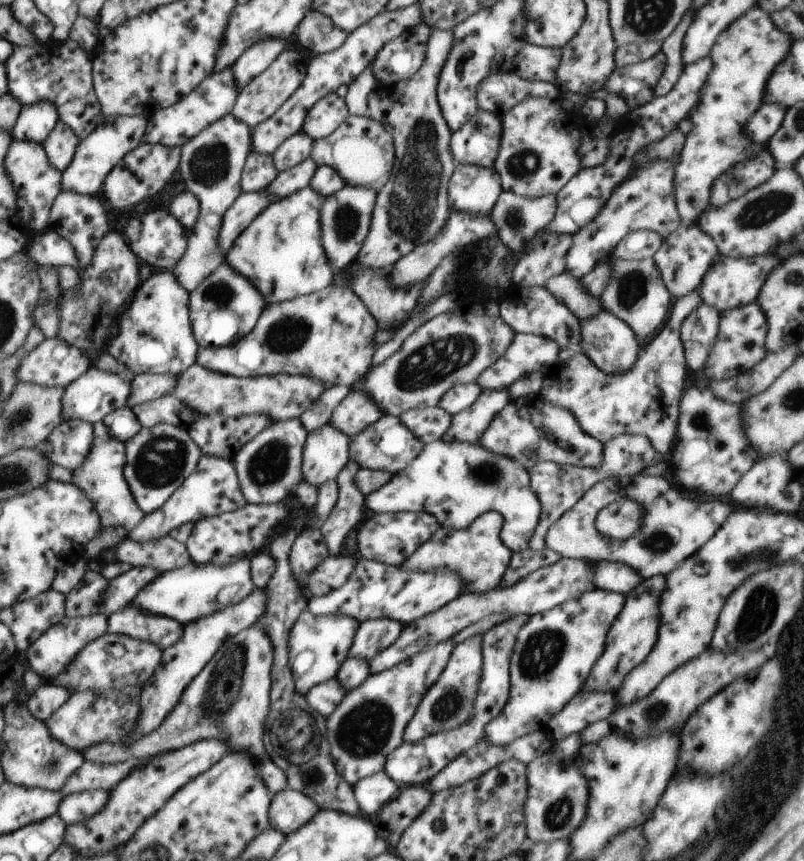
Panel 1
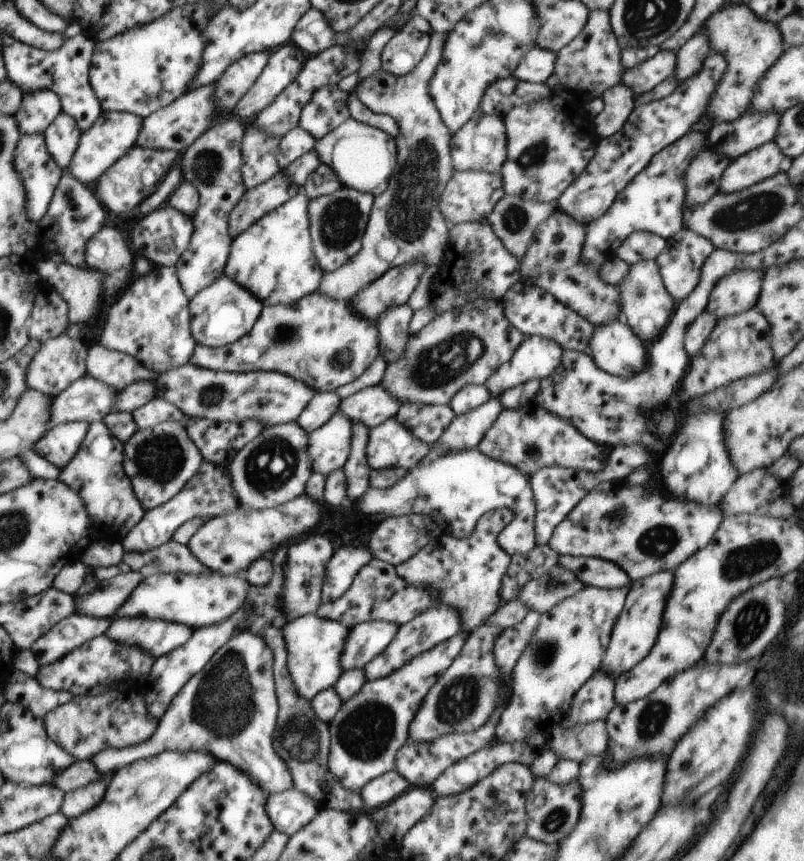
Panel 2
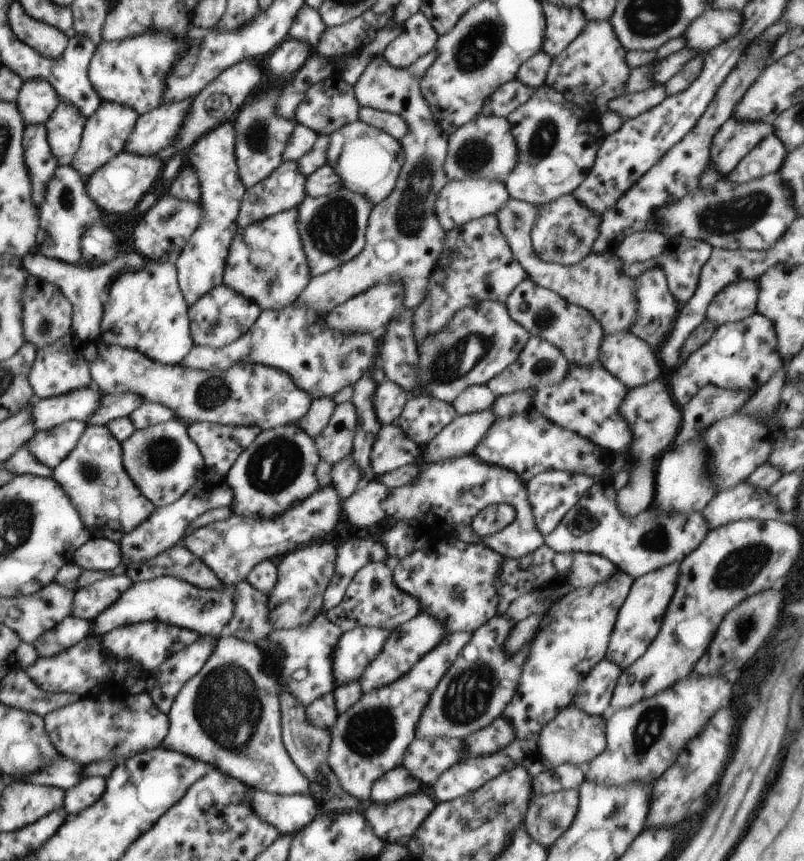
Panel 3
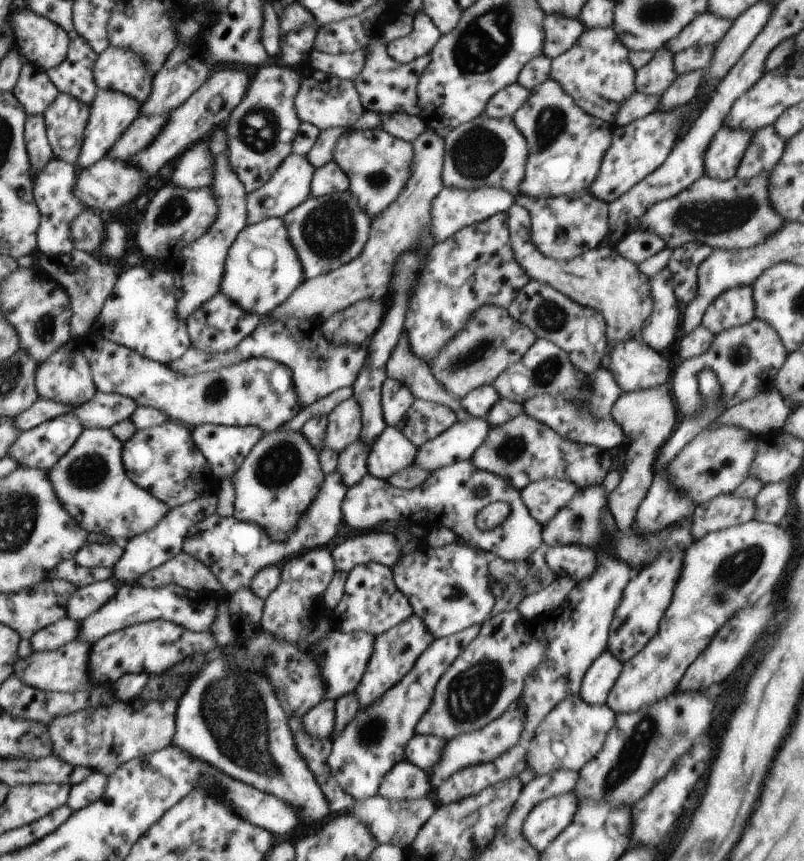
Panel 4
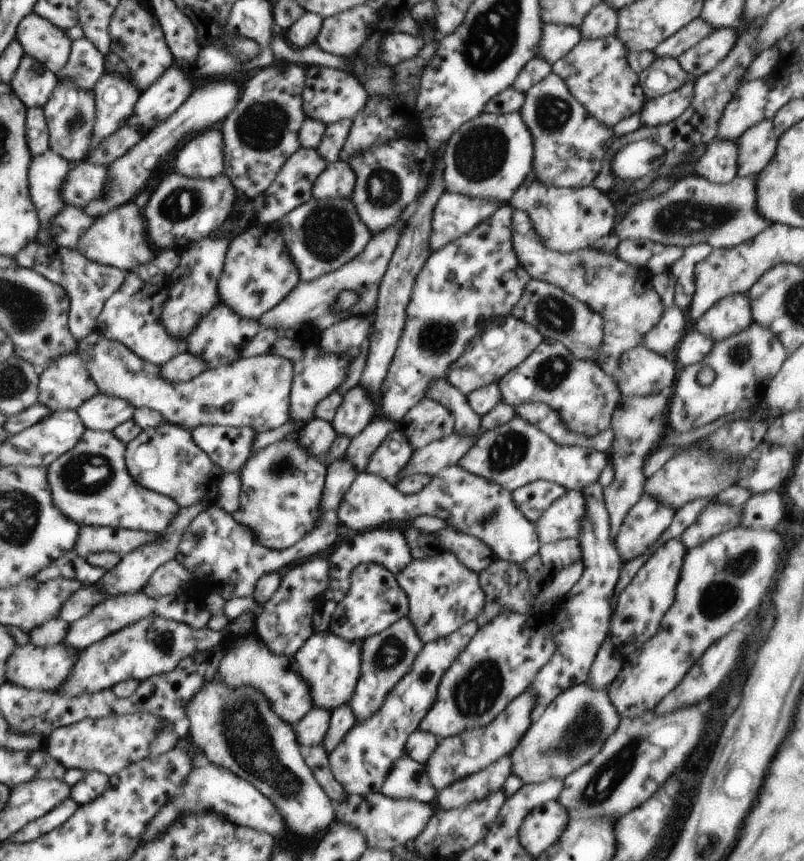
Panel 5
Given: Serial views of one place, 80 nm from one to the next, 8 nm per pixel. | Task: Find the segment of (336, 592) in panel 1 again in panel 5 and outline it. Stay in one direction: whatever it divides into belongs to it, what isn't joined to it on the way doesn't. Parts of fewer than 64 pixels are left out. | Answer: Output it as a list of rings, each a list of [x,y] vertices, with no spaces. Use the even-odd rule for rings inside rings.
[[[360,564],[350,574],[350,588],[336,604],[327,631],[345,640],[365,640],[390,628],[409,612],[408,598],[395,575],[380,564]]]

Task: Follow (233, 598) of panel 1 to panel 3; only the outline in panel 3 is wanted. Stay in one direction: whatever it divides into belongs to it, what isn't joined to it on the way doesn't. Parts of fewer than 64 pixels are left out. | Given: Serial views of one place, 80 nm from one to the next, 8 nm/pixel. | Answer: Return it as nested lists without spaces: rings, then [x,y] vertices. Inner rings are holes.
[[[158,577],[151,581],[133,583],[106,610],[90,621],[91,634],[101,637],[106,632],[144,621],[162,621],[188,630],[201,636],[218,636],[233,615],[233,590],[235,586],[224,585],[224,589],[199,589],[186,581],[174,577]]]

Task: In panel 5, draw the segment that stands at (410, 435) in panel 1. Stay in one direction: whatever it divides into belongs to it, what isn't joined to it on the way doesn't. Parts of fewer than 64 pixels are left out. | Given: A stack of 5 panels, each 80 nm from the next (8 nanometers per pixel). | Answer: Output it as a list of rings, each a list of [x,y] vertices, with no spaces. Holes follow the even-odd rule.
[[[395,429],[373,452],[366,466],[366,473],[378,476],[394,485],[398,474],[410,462],[414,449],[400,429]]]

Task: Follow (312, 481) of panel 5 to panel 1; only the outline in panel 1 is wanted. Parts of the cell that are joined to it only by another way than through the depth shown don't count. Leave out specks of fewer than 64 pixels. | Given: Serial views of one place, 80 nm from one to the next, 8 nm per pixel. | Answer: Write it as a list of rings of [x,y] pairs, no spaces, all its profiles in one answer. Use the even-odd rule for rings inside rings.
[[[300,419],[274,421],[258,436],[247,442],[232,457],[239,487],[247,503],[269,505],[282,503],[287,496],[294,495],[303,480],[303,448],[307,430]]]

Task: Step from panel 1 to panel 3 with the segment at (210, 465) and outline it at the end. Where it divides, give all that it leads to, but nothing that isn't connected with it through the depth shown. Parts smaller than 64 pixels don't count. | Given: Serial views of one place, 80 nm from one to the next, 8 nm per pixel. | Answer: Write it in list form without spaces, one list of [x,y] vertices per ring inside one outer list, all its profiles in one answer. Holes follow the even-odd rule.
[[[204,470],[199,485],[192,487],[176,502],[156,507],[155,511],[141,525],[121,538],[118,543],[121,548],[122,563],[128,568],[128,565],[151,561],[161,552],[170,550],[174,545],[183,542],[187,529],[200,515],[212,509],[230,507],[232,499],[233,494],[225,477],[220,477],[210,470]]]

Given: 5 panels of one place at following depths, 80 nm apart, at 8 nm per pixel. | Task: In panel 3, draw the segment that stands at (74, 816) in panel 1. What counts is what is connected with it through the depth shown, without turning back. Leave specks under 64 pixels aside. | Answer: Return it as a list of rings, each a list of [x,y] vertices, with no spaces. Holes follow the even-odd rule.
[[[103,776],[86,777],[65,791],[63,807],[68,816],[92,806],[104,794],[105,782]]]

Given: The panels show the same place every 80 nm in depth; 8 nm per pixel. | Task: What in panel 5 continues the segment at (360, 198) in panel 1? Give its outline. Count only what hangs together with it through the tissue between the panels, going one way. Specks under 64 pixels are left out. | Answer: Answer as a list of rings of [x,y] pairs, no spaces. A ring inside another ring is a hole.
[[[340,196],[334,199],[311,199],[288,212],[279,224],[284,245],[300,272],[300,281],[306,283],[351,262],[362,253],[373,236],[360,221],[354,202]]]

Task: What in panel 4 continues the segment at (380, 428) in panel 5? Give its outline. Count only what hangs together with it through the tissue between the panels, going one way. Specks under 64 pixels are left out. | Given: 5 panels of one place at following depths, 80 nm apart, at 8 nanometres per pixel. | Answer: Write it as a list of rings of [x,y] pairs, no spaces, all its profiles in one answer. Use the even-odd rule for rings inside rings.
[[[359,440],[340,453],[337,470],[347,489],[358,484],[368,473],[367,459],[370,448],[372,448],[370,444],[364,444],[362,440]]]

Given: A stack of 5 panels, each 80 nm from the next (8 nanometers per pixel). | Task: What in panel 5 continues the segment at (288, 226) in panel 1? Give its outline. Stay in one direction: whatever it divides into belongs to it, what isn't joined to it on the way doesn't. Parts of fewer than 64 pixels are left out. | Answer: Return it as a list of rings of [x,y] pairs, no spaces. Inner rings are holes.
[[[279,222],[269,224],[258,223],[246,228],[246,232],[238,234],[230,242],[226,254],[226,266],[218,282],[218,294],[222,304],[230,310],[238,312],[242,318],[258,320],[262,314],[269,312],[288,296],[300,276],[294,268],[294,260],[290,260],[288,248],[282,240]]]

